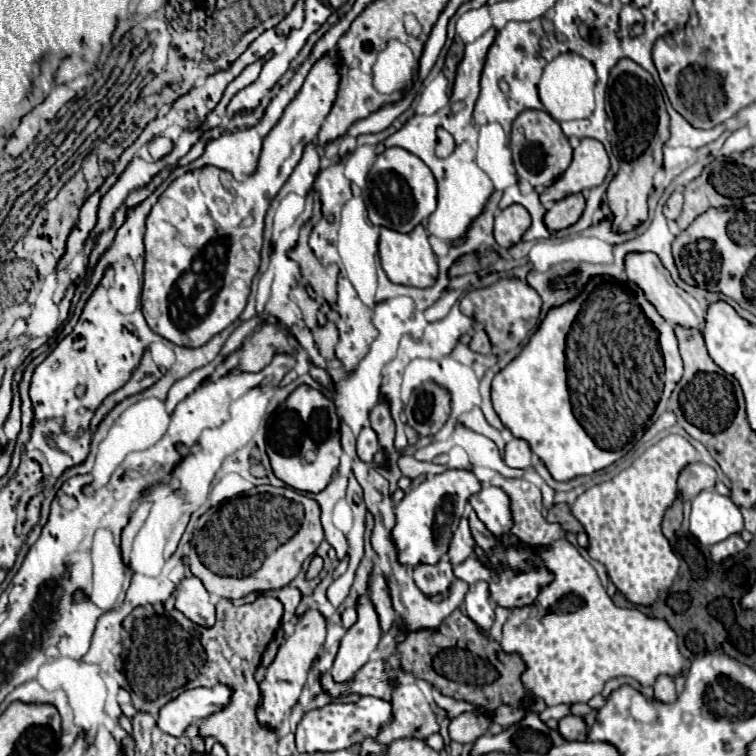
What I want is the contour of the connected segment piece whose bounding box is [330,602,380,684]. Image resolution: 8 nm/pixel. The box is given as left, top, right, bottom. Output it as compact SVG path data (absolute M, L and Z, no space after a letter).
M370 602L358 608L358 622L346 632L340 642L338 656L332 666L332 678L338 684L354 680L356 672L368 662L370 654L380 642L380 626L378 616Z

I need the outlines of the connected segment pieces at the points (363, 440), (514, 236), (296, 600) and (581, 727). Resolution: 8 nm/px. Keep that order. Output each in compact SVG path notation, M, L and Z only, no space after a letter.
M364 428L360 434L358 434L358 440L356 440L356 446L358 446L358 458L366 464L372 462L374 454L378 452L378 438L376 438L376 432L372 428Z
M512 204L504 208L496 220L494 220L494 238L498 246L512 248L518 244L524 236L524 232L530 228L530 214L524 206Z
M286 586L280 590L263 591L264 595L271 595L277 597L284 606L284 614L282 616L282 623L289 622L295 615L297 606L299 605L303 595L293 587Z
M566 716L560 720L558 732L566 738L566 740L586 740L588 738L588 726L584 722L584 718L580 716Z

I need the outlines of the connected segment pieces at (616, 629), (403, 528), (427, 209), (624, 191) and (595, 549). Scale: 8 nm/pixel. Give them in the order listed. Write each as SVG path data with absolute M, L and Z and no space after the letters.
M564 538L564 540L558 540L556 544L544 548L538 552L538 566L544 566L552 572L552 582L546 584L542 590L540 590L540 596L536 596L536 600L524 608L512 608L506 624L504 624L504 634L502 634L502 650L504 652L518 652L522 656L522 660L526 662L526 672L522 676L524 684L530 688L530 692L536 696L536 698L542 698L546 702L546 706L556 706L556 704L562 704L562 702L570 702L570 704L576 704L576 702L582 702L582 704L588 704L590 698L594 698L596 694L602 694L604 690L604 684L612 678L620 678L620 676L628 676L628 678L634 678L638 684L642 686L652 686L656 682L656 676L676 676L682 666L684 666L684 656L680 654L678 646L676 646L676 634L674 630L664 622L664 620L658 620L658 618L648 618L644 616L640 610L636 608L618 608L614 606L614 602L610 600L610 596L606 594L606 590L602 588L600 584L600 578L596 574L596 570L580 556L580 552Z
M446 470L444 474L428 476L422 484L410 488L400 504L396 504L396 524L390 532L392 542L398 552L398 560L404 566L416 564L436 564L442 554L448 552L452 532L464 514L468 498L480 490L480 482L472 472L466 470Z
M388 148L376 158L370 168L366 192L370 222L396 232L412 232L436 210L436 180L430 168L404 148Z
M624 58L612 72L608 82L608 104L610 118L614 120L616 140L614 154L620 162L620 172L608 186L608 206L612 218L612 232L622 234L638 228L648 218L648 194L652 190L654 172L662 164L662 146L668 140L668 112L664 106L662 92L654 84L652 76L636 62Z
M670 434L612 480L588 488L572 506L574 518L588 534L592 558L606 566L612 584L632 604L652 606L670 590L678 574L678 558L662 534L662 520L678 496L676 480L680 472L694 462L698 462L696 448L686 438Z

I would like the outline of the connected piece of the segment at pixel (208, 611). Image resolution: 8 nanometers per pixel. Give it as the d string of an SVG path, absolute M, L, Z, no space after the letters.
M196 576L184 578L180 582L180 592L176 596L176 608L184 616L188 616L188 620L192 620L194 624L202 628L212 628L212 624L216 624L216 608L204 584Z

